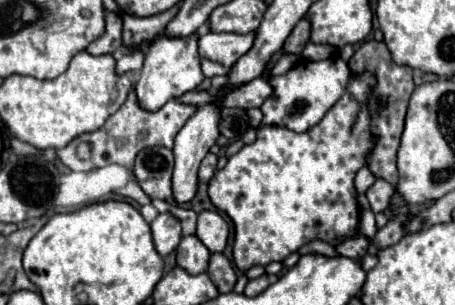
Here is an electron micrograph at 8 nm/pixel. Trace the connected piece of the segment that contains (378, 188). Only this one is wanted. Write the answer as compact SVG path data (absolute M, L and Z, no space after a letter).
M380 178L366 192L366 198L370 202L370 208L374 212L384 212L390 206L392 196L394 196L394 186L390 182L386 182L386 180L380 180Z

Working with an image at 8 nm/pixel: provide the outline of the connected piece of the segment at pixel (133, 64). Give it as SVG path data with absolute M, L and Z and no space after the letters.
M128 52L116 62L116 72L118 74L138 72L142 68L142 62L144 62L144 54L142 52Z

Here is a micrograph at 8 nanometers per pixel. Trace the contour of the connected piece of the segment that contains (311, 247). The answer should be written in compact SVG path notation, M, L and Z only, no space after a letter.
M312 240L312 242L308 242L306 246L302 246L300 250L298 250L298 254L300 256L308 256L308 254L318 254L318 256L326 256L326 258L338 258L340 254L336 252L336 248L334 246L330 246L328 242L322 242L322 240Z

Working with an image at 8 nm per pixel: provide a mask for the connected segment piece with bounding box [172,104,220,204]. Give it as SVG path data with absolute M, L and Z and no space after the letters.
M214 104L200 106L196 114L186 122L186 126L178 132L174 140L174 174L172 174L172 194L176 204L186 204L196 196L198 186L198 166L202 158L208 154L210 146L216 142L218 136L218 122L220 122L220 108Z

